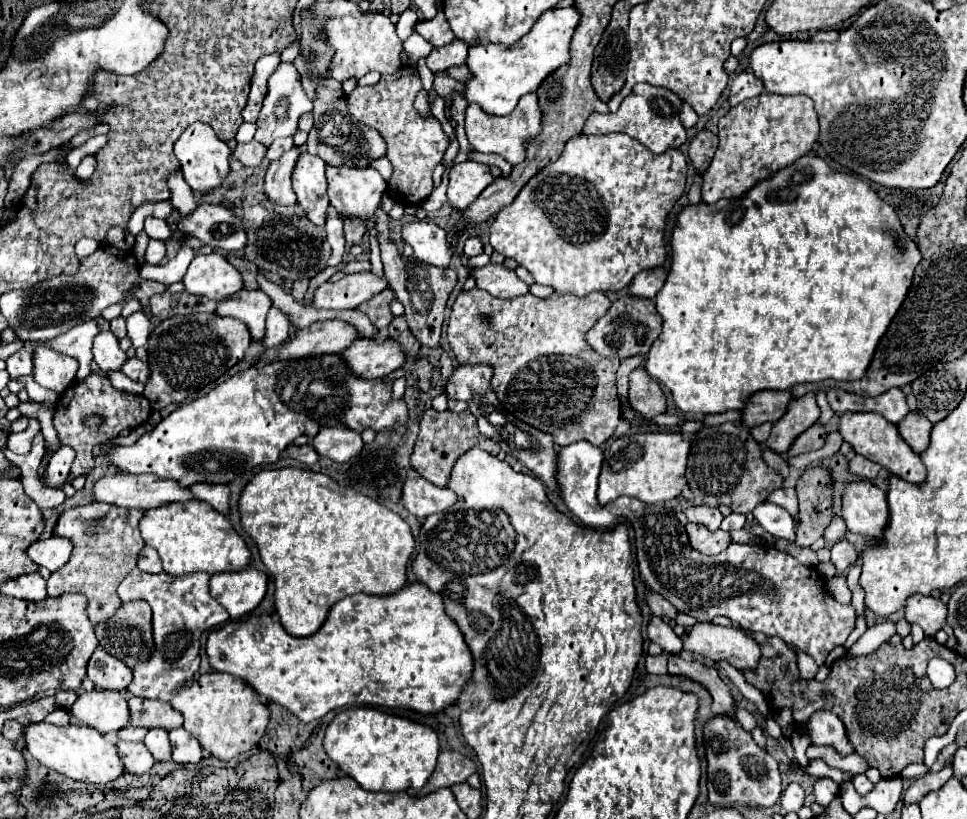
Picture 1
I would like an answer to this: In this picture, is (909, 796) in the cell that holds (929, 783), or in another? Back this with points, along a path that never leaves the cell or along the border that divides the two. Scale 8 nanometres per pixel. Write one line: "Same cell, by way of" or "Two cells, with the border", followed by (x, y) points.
Same cell, by way of (919, 793)

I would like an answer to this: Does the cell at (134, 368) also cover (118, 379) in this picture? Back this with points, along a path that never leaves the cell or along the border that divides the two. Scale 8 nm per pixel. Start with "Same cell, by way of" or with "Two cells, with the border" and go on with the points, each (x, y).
Two cells, with the border (120, 370), (122, 373), (124, 373), (124, 375), (126, 375), (126, 377), (129, 377), (130, 379), (136, 382), (145, 384)

